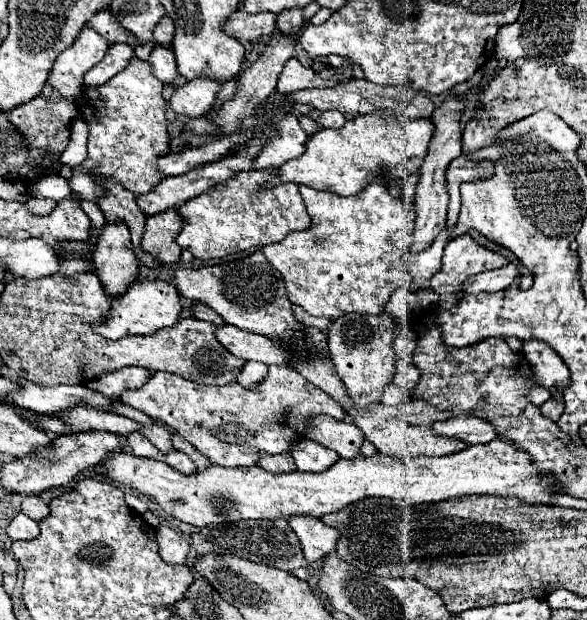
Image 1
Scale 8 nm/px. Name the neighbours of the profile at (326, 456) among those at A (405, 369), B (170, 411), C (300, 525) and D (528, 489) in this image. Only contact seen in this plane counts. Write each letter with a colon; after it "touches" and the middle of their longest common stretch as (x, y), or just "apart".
A: apart
B: touches (297, 444)
C: apart
D: touches (321, 470)

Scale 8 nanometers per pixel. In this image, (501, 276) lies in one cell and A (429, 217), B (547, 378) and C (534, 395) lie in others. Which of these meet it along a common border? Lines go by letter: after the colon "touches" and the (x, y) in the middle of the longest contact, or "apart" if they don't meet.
A: apart
B: apart
C: apart

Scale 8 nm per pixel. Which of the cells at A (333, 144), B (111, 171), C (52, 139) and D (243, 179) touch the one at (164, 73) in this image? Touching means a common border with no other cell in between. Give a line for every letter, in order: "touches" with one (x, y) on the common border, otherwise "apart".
A: apart
B: touches (153, 74)
C: apart
D: apart

